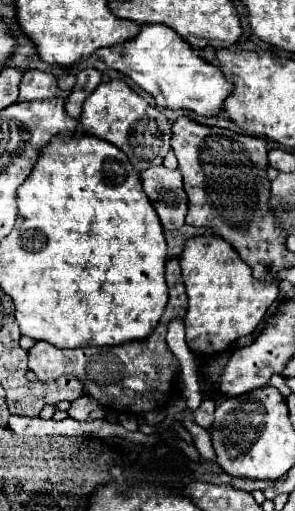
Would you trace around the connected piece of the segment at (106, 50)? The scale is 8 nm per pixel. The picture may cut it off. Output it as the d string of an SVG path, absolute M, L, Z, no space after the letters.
M159 23L141 25L133 39L115 47L101 47L97 49L97 55L107 63L107 67L125 73L141 89L151 93L157 107L189 109L207 117L217 115L233 87L217 67L205 63L173 29Z

